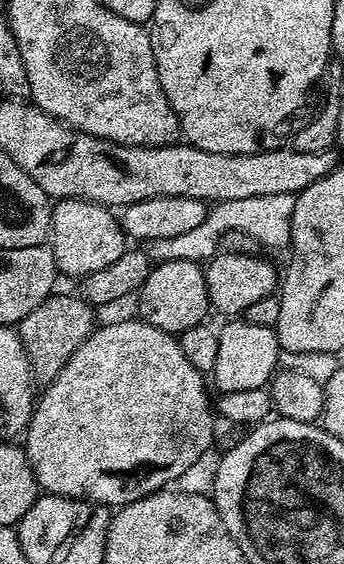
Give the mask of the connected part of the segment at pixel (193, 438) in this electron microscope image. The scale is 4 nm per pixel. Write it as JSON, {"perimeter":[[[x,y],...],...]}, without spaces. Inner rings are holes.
{"perimeter":[[[134,319],[134,321],[113,321],[110,323],[110,325],[103,326],[102,329],[101,326],[94,328],[93,333],[79,347],[79,351],[75,351],[71,355],[71,359],[67,359],[67,363],[63,367],[63,371],[59,371],[59,375],[55,380],[53,380],[52,383],[50,383],[50,385],[44,386],[42,393],[45,394],[43,394],[42,397],[40,394],[40,396],[36,398],[35,408],[33,410],[33,418],[29,420],[29,428],[26,429],[23,434],[23,448],[25,450],[25,454],[27,455],[27,459],[31,463],[31,467],[33,468],[33,474],[35,475],[38,486],[40,486],[40,488],[44,490],[46,494],[55,497],[72,497],[79,501],[91,501],[106,507],[120,507],[122,505],[129,505],[133,501],[139,500],[140,497],[146,497],[149,493],[157,492],[158,489],[164,489],[172,486],[174,484],[173,480],[175,480],[176,477],[183,476],[184,473],[187,472],[188,469],[191,468],[192,465],[195,464],[196,461],[208,451],[209,444],[211,444],[213,441],[213,417],[215,418],[215,413],[211,408],[211,399],[209,403],[209,393],[207,390],[205,390],[205,381],[206,378],[203,376],[203,374],[200,373],[200,371],[198,371],[195,367],[191,367],[190,361],[187,360],[187,355],[183,355],[183,347],[181,346],[180,340],[178,340],[174,334],[163,331],[151,323],[147,323],[146,321],[140,319]]]}

